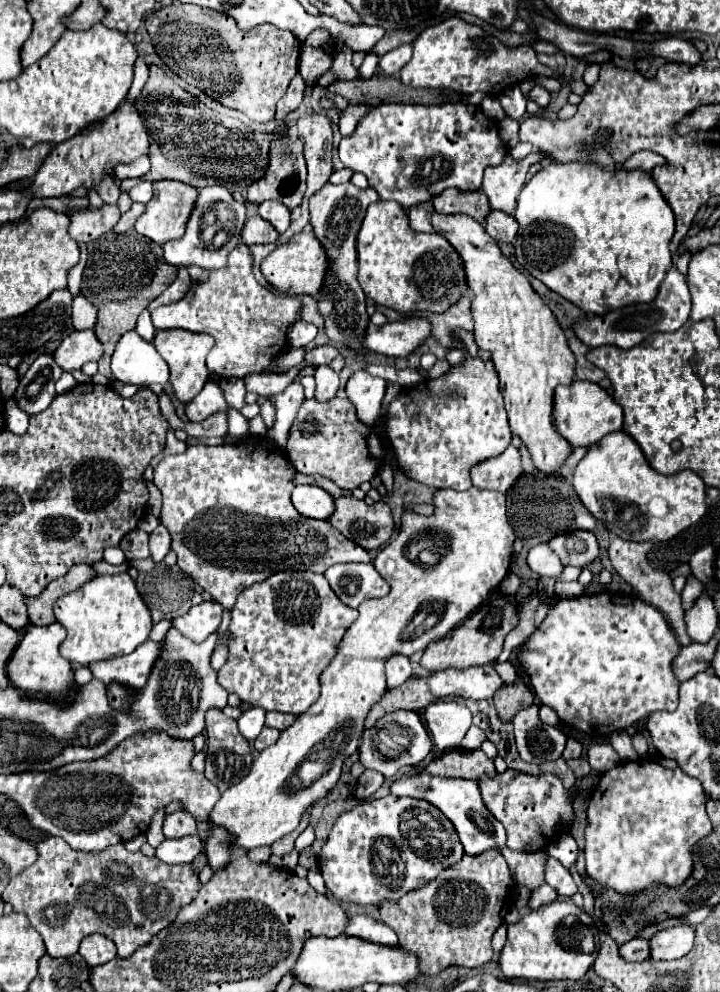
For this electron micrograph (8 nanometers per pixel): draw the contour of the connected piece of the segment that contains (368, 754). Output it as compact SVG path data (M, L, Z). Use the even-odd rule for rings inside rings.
M395 710L385 714L381 720L375 722L373 728L363 732L361 738L361 764L369 770L381 772L385 778L393 778L399 768L407 764L419 764L425 760L425 756L431 752L433 740L427 732L427 728L421 724L421 718L417 712L411 710Z

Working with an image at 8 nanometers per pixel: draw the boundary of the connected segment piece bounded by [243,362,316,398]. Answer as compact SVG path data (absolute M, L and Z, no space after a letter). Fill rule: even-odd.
M301 362L297 366L288 369L285 374L257 372L257 374L249 374L243 380L245 380L246 391L256 392L260 396L267 398L285 390L296 376L313 375L315 369L315 365L305 365L304 362Z

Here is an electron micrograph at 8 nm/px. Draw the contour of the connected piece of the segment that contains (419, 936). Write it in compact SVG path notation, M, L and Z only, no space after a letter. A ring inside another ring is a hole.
M497 850L483 854L465 854L457 864L445 868L435 880L417 890L407 892L399 900L379 904L381 920L395 930L399 944L419 952L423 974L439 974L449 966L479 968L493 956L491 936L499 928L501 918L513 906L515 882L509 874L505 858Z

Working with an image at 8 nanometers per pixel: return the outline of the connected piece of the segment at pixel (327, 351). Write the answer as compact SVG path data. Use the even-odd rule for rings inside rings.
M319 346L319 348L311 350L311 352L307 352L305 354L305 360L309 364L321 366L321 364L329 364L335 356L337 356L337 348L333 348L333 346Z

